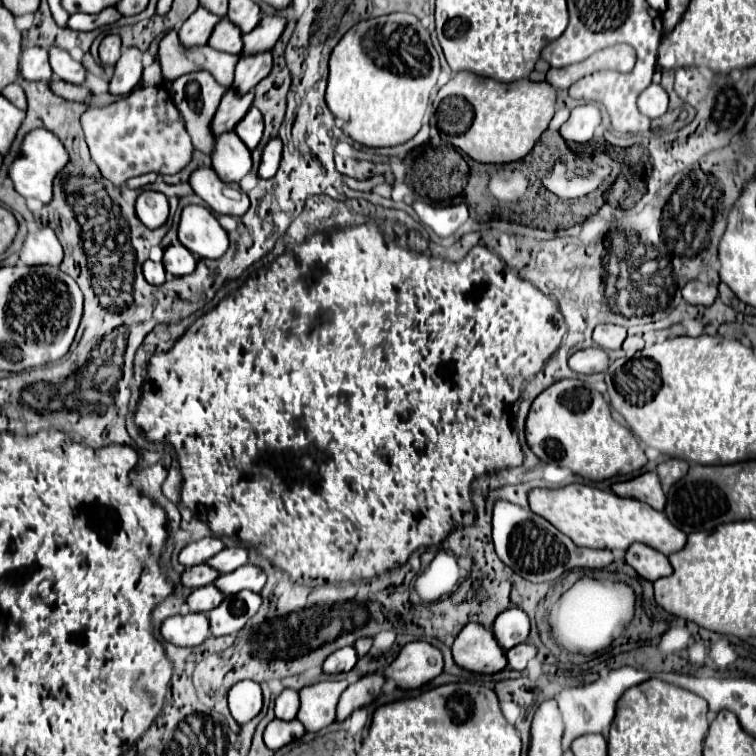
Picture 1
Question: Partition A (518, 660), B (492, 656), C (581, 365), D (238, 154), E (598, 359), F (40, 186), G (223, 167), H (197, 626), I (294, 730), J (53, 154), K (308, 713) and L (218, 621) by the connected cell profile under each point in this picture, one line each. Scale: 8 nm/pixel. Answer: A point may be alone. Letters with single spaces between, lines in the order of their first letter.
A
B
C E
D G
F J
H
I
K
L

